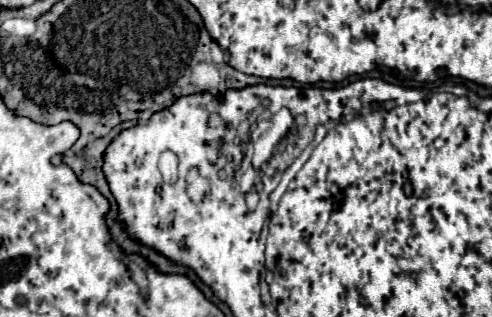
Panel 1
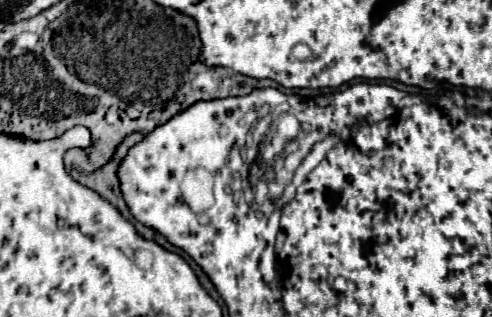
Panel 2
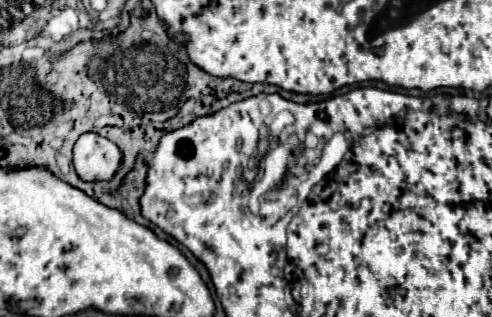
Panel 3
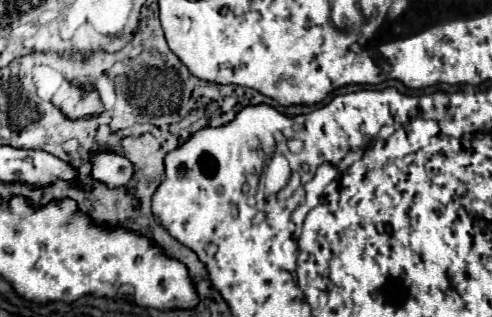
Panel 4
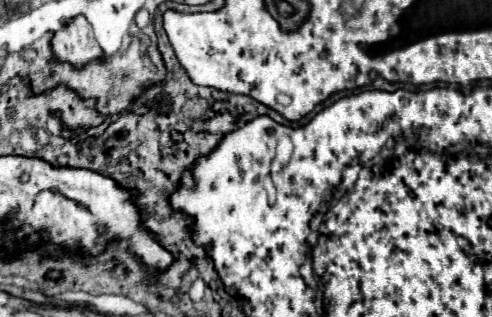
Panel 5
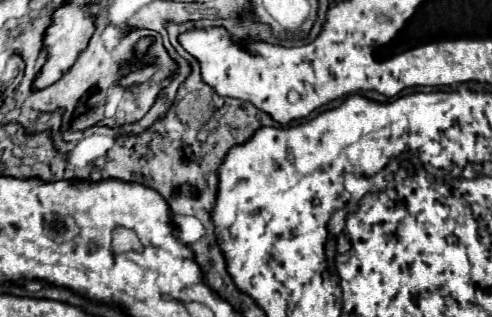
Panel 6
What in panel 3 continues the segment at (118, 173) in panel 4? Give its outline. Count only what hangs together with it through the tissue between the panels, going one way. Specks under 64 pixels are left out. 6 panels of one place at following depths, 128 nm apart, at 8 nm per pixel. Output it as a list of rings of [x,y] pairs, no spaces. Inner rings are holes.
[[[90,134],[80,136],[80,142],[74,146],[74,168],[76,174],[80,176],[80,180],[86,182],[108,182],[114,178],[114,174],[118,172],[120,164],[122,164],[122,152],[116,144],[102,142],[98,140],[90,140]],[[112,144],[112,148],[110,148]],[[106,146],[108,150],[106,150]]]

